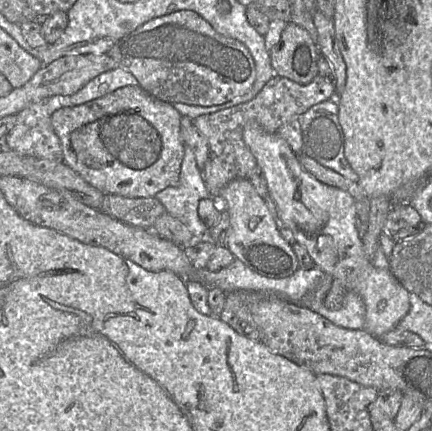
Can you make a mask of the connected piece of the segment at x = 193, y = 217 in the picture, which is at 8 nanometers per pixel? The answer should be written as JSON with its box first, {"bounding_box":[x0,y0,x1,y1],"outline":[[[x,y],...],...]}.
{"bounding_box":[154,146,212,242],"outline":[[[185,146],[178,184],[169,186],[154,197],[165,207],[166,212],[182,221],[196,241],[212,242],[209,227],[198,215],[198,204],[209,196],[202,171],[197,167],[193,151]]]}

